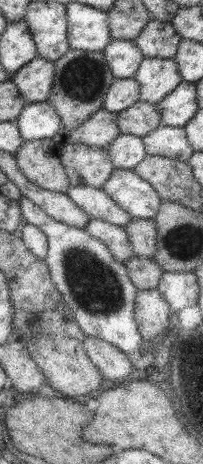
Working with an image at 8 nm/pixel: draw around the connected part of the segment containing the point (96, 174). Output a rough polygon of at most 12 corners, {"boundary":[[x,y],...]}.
{"boundary":[[57,143],[70,187],[100,189],[114,169],[106,148]]}

